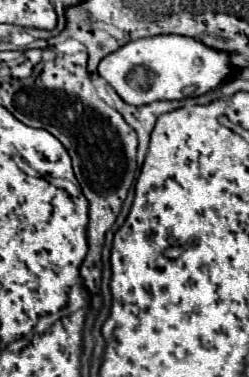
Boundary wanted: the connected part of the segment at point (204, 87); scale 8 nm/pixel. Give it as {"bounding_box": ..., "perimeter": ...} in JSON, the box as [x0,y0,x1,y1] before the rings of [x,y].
{"bounding_box":[99,34,233,106],"perimeter":[[[161,34],[133,40],[105,56],[99,64],[99,74],[127,104],[143,106],[155,100],[181,100],[189,94],[205,94],[233,74],[233,64],[229,52],[213,52],[213,48],[205,48],[197,38]]]}

